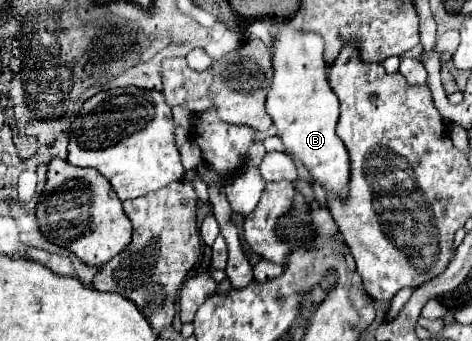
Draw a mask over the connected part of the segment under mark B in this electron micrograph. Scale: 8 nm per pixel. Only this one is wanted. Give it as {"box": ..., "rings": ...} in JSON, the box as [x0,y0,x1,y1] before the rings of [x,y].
{"box":[266,21,350,201],"rings":[[[288,21],[278,23],[272,49],[274,79],[266,97],[266,111],[278,129],[286,155],[298,159],[308,169],[312,181],[324,191],[346,201],[350,189],[350,157],[346,145],[336,135],[338,97],[332,93],[326,79],[322,51],[324,41],[314,33],[302,33],[290,27]]]}

